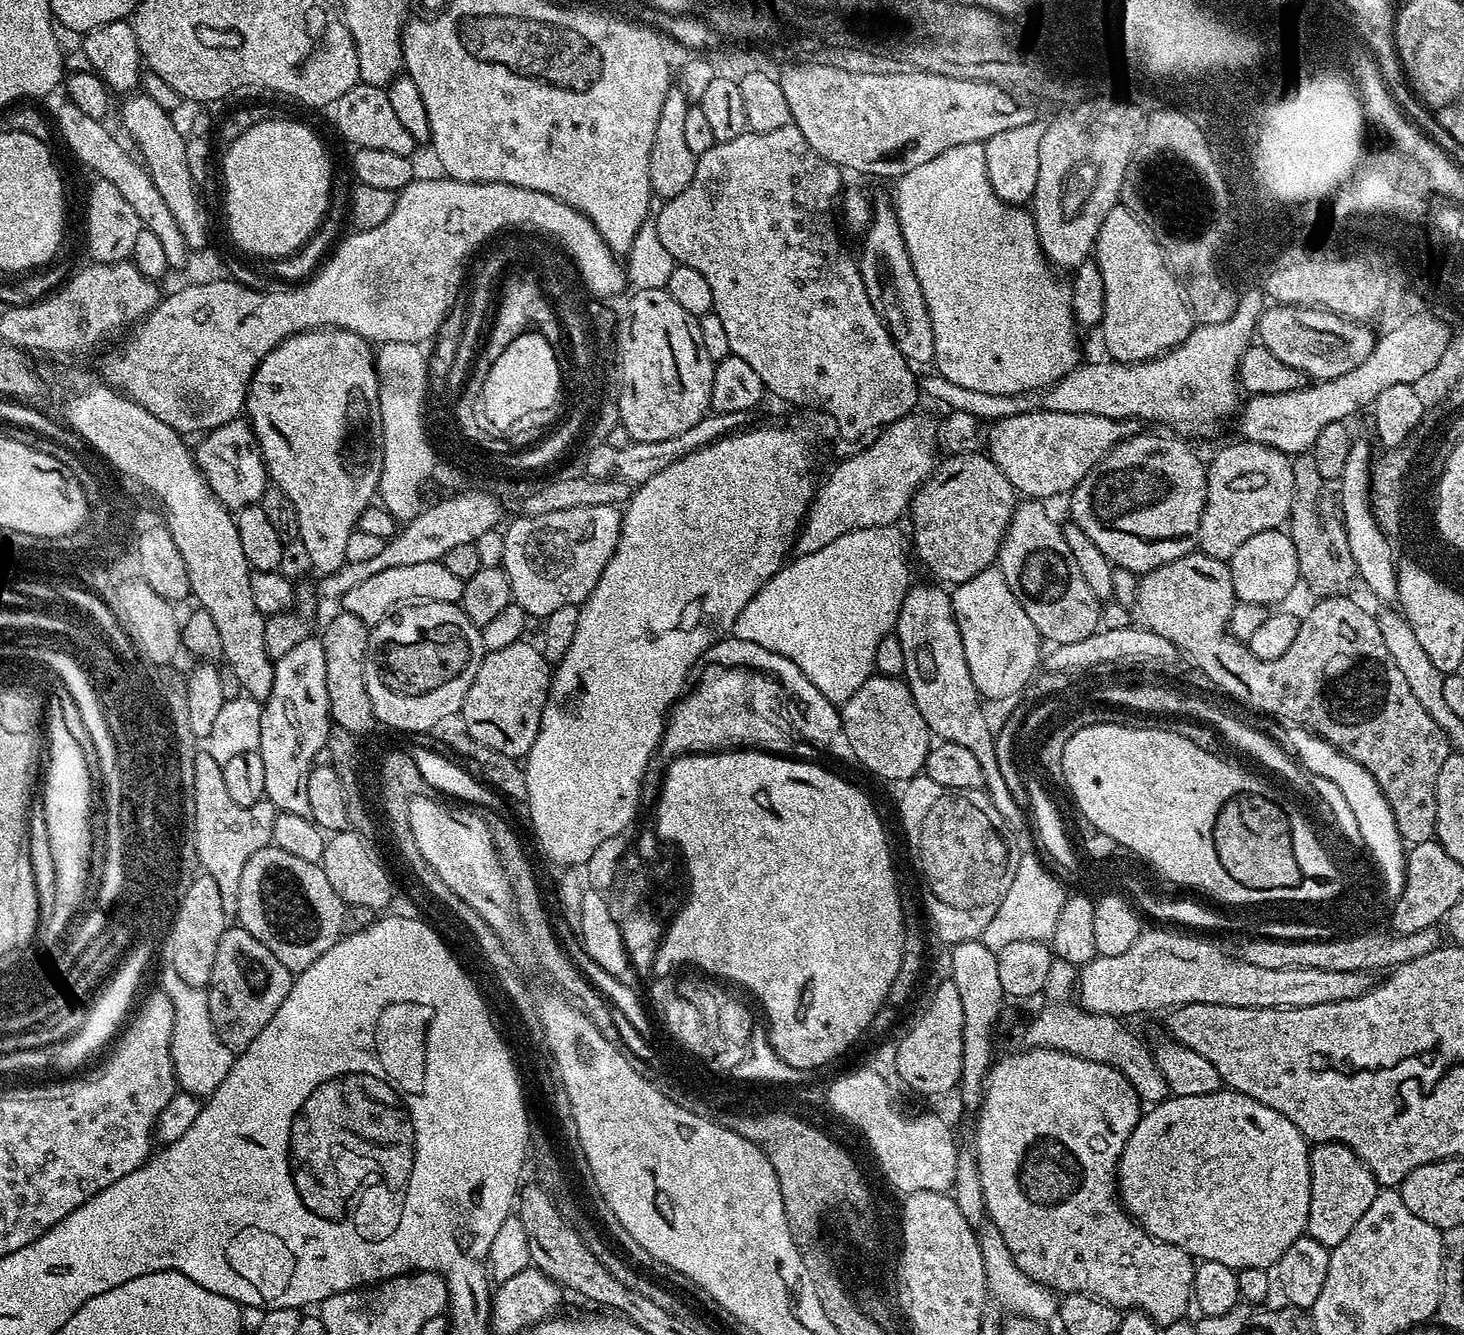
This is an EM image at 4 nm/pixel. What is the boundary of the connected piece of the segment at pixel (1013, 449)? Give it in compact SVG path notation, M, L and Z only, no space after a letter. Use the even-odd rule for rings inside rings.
M1027 412L1014 418L1002 418L991 421L986 432L986 452L992 461L1010 478L1010 486L1014 486L1021 497L1027 498L1032 492L1048 492L1053 498L1067 497L1094 466L1104 459L1104 455L1116 448L1122 441L1130 439L1141 431L1142 424L1138 420L1111 420L1098 414L1062 414L1061 412Z

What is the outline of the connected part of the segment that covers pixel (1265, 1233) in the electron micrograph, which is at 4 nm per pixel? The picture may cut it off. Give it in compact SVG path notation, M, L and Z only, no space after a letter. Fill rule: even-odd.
M1221 1090L1214 1094L1198 1094L1197 1096L1173 1096L1161 1104L1151 1105L1141 1115L1138 1126L1130 1134L1126 1146L1122 1150L1122 1158L1118 1169L1118 1194L1122 1199L1124 1209L1132 1219L1138 1221L1154 1238L1162 1242L1176 1244L1182 1250L1186 1250L1194 1258L1222 1262L1232 1269L1242 1268L1267 1268L1271 1269L1294 1246L1299 1236L1305 1235L1308 1227L1308 1215L1310 1214L1310 1151L1309 1141L1304 1135L1278 1110L1258 1102L1241 1092Z

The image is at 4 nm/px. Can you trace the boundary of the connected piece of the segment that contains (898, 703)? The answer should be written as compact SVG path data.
M873 674L840 708L840 726L843 739L848 739L848 748L856 755L856 760L868 772L881 776L884 780L907 782L913 776L923 773L928 749L933 747L934 737L926 726L926 718L914 706L914 694L910 694L907 683L895 676Z

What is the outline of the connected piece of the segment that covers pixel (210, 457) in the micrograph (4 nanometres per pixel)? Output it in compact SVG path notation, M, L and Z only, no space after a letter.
M237 418L218 426L214 431L207 433L200 445L194 448L196 465L200 467L200 472L210 486L210 490L217 499L229 510L239 510L249 508L252 504L260 504L263 492L270 487L268 478L268 468L264 464L264 459L260 453L260 445L256 442L256 436L252 432L252 425L247 419Z

